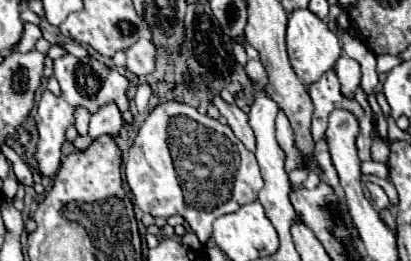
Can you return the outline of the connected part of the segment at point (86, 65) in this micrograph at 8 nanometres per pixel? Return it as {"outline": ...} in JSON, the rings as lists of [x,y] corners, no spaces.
{"outline":[[[65,55],[53,61],[53,77],[59,81],[61,87],[61,95],[53,95],[51,91],[43,91],[39,105],[37,105],[37,113],[35,113],[35,125],[39,131],[39,141],[37,141],[37,151],[35,151],[35,159],[37,159],[37,169],[41,175],[53,177],[61,165],[61,147],[65,141],[65,131],[67,127],[71,127],[75,123],[75,111],[77,107],[87,109],[91,115],[97,113],[101,107],[115,103],[121,111],[123,123],[131,125],[133,123],[133,113],[129,111],[129,97],[127,97],[127,87],[129,87],[129,79],[125,75],[121,75],[117,69],[107,67],[105,63],[97,61],[95,57],[73,57],[73,55]]]}

